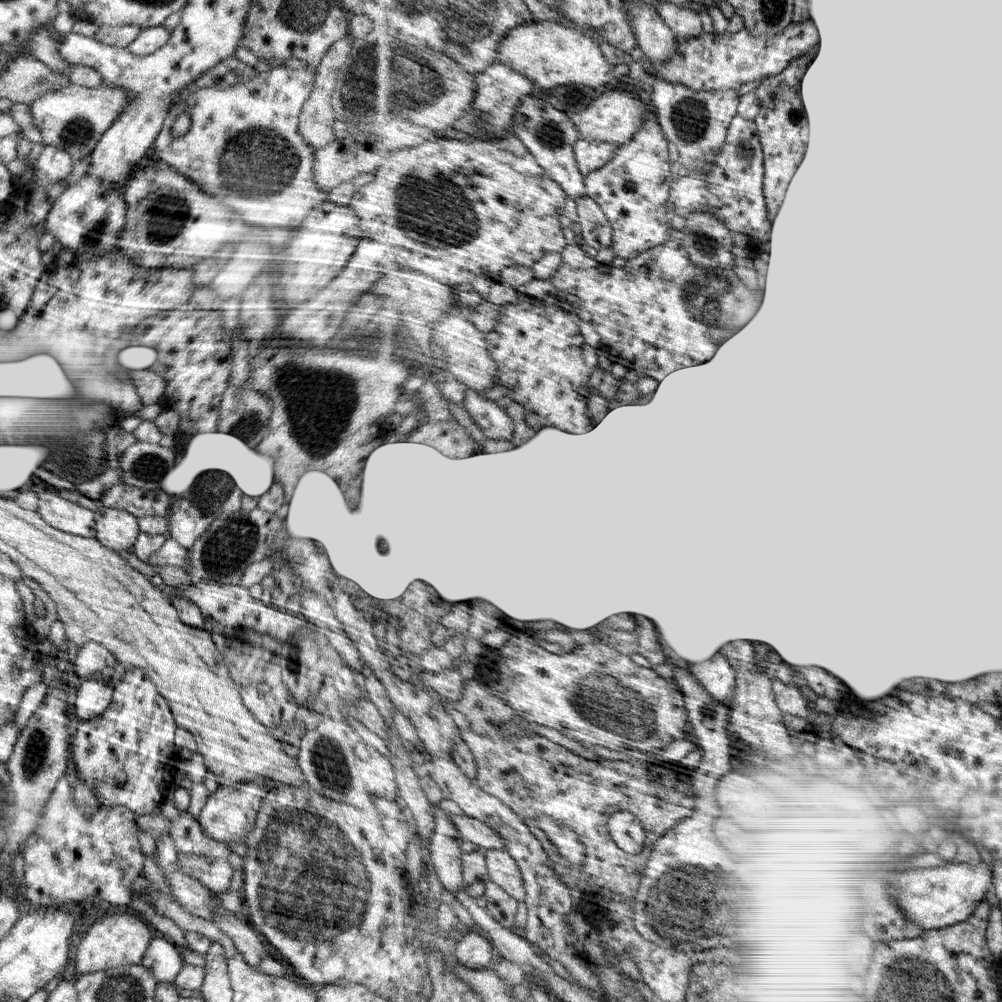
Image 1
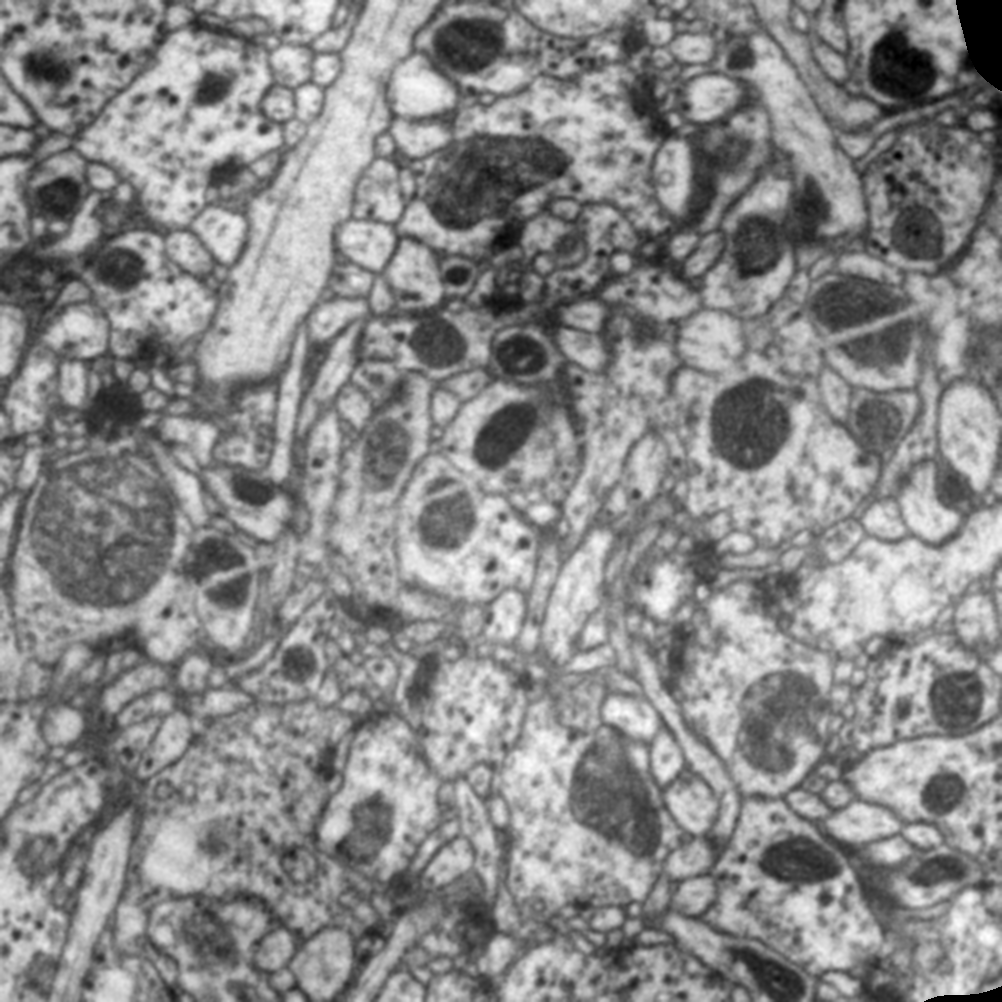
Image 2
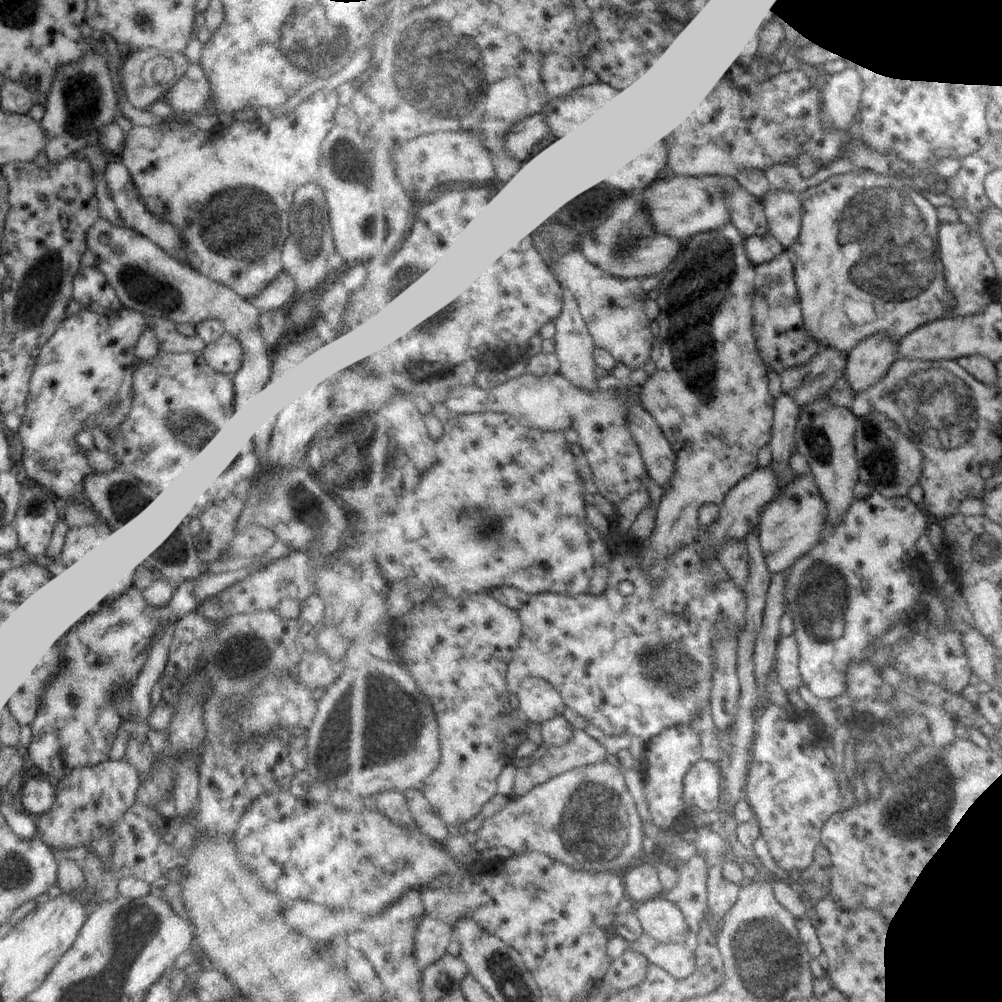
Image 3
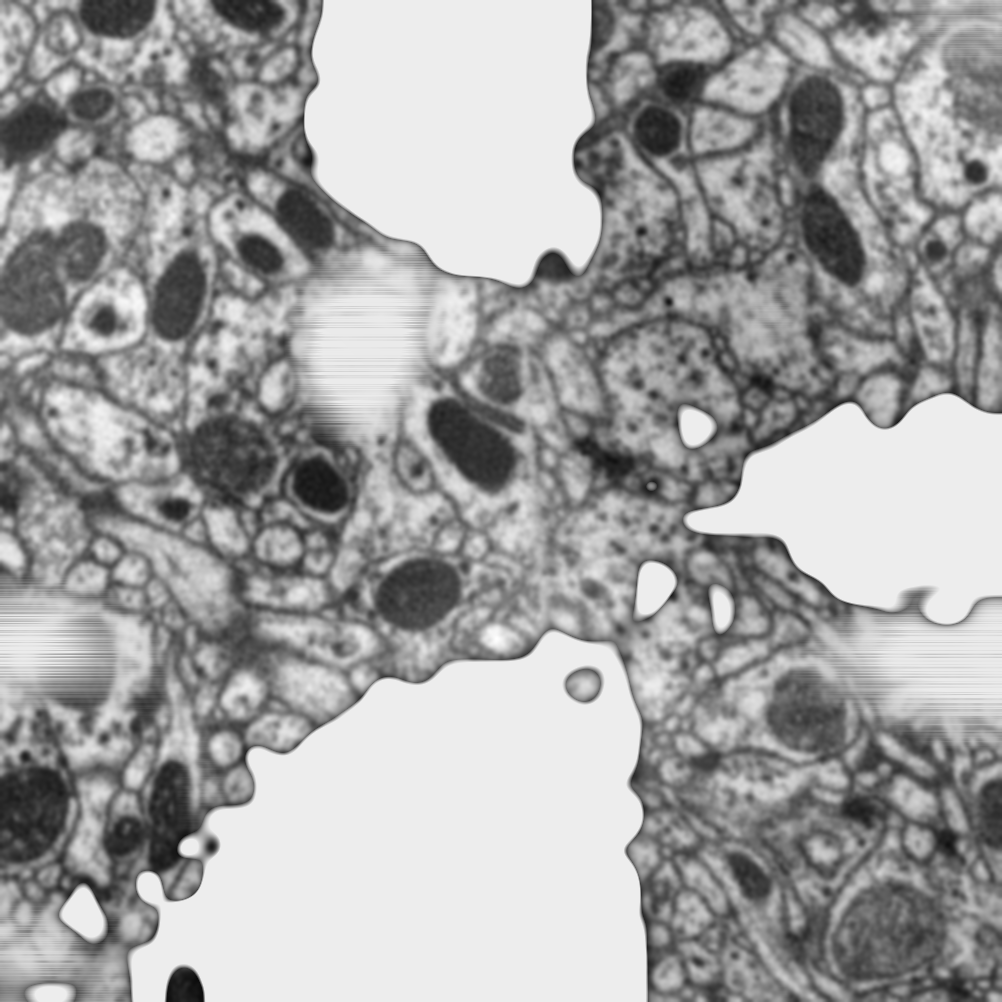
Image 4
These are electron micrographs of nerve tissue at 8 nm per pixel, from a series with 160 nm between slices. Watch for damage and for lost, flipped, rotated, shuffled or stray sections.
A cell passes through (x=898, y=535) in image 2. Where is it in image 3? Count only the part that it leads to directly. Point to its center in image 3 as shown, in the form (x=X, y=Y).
(x=626, y=245)

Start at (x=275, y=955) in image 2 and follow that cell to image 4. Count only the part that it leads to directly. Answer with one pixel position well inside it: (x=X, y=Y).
(x=922, y=842)

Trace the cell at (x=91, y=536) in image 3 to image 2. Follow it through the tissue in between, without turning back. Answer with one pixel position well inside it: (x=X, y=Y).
(x=368, y=244)

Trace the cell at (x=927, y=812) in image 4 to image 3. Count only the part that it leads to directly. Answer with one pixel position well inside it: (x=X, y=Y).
(x=661, y=919)

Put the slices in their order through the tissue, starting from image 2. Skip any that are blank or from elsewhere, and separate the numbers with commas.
2, 1, 4, 3

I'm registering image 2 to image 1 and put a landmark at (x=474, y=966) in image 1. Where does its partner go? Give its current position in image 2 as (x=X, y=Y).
(x=64, y=735)

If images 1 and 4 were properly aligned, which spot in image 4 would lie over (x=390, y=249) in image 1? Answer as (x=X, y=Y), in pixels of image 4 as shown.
(x=520, y=297)

